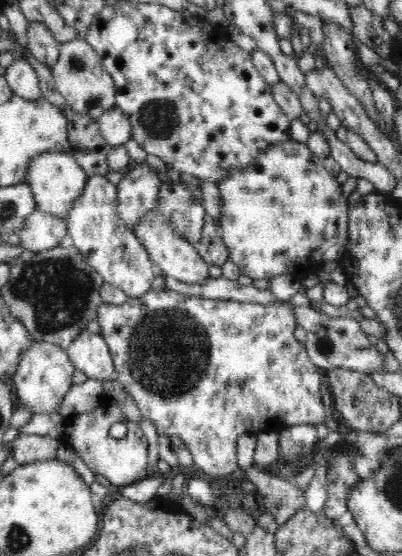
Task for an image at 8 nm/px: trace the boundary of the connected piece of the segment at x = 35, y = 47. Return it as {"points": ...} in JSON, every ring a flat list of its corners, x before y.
{"points":[[29,24,27,27,26,47,30,54,43,65,51,68,57,63,60,44,54,35,40,24]]}

